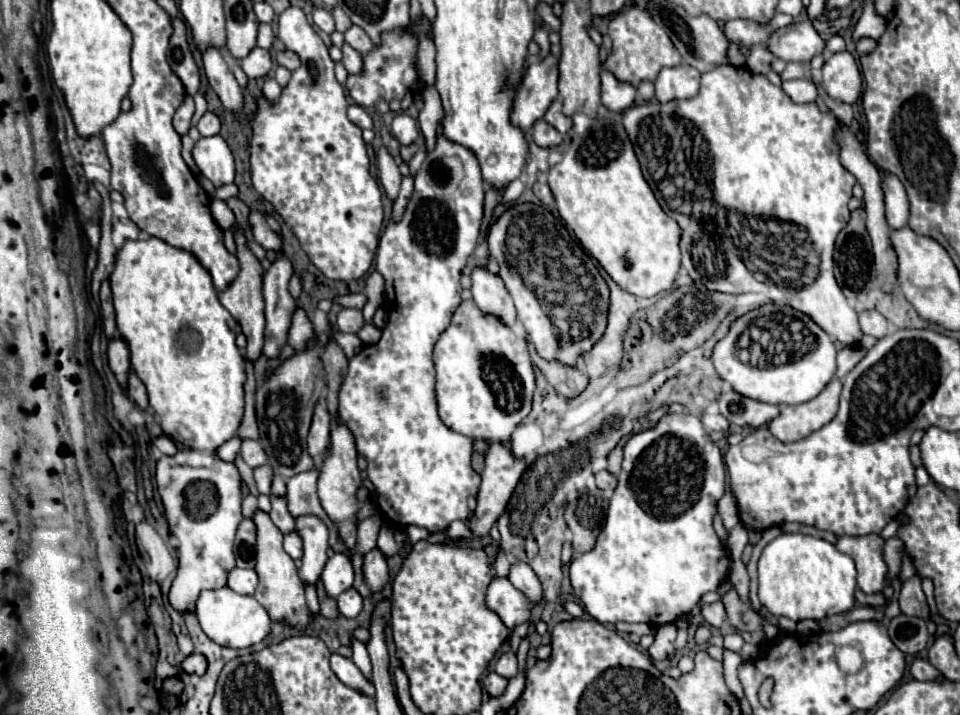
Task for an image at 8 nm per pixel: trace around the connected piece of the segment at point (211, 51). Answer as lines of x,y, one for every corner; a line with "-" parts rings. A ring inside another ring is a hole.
207,47
203,51
203,65
205,65
205,75
213,91
219,95
221,103
229,111
239,111
243,107
241,87
237,85
233,73
229,71
223,51
219,47

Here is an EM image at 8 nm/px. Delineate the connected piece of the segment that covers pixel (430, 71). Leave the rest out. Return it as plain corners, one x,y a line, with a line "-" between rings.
423,37
419,45
419,71
427,87
435,83
435,45
431,39

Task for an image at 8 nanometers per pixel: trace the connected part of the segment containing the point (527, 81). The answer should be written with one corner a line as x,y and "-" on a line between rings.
553,55
541,63
527,65
525,75
515,89
509,117
515,127
527,131
537,119
545,115
547,107
557,97
557,77
557,57

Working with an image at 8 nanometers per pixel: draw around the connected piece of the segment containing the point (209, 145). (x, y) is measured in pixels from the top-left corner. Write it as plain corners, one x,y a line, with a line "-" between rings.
201,137
193,147
193,159
201,173
213,181
215,187
225,183
233,183
235,177
235,163
231,149
223,141
223,137

